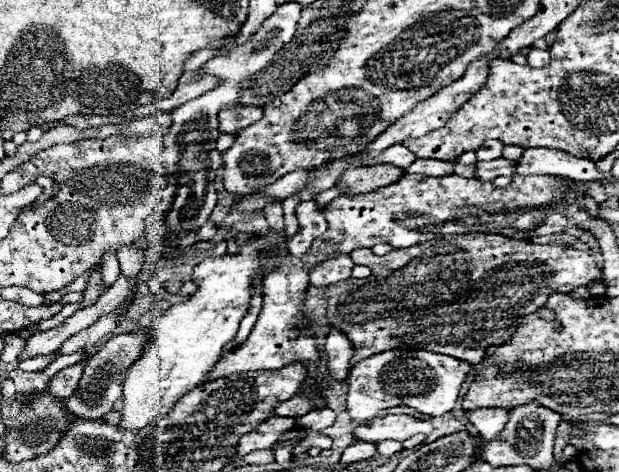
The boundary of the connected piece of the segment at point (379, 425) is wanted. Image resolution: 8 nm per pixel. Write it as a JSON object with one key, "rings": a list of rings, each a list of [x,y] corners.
{"rings":[[[384,415],[370,419],[354,429],[356,439],[360,441],[370,441],[378,443],[384,439],[396,439],[396,441],[406,441],[408,437],[416,433],[432,433],[432,423],[416,419],[412,415]]]}

